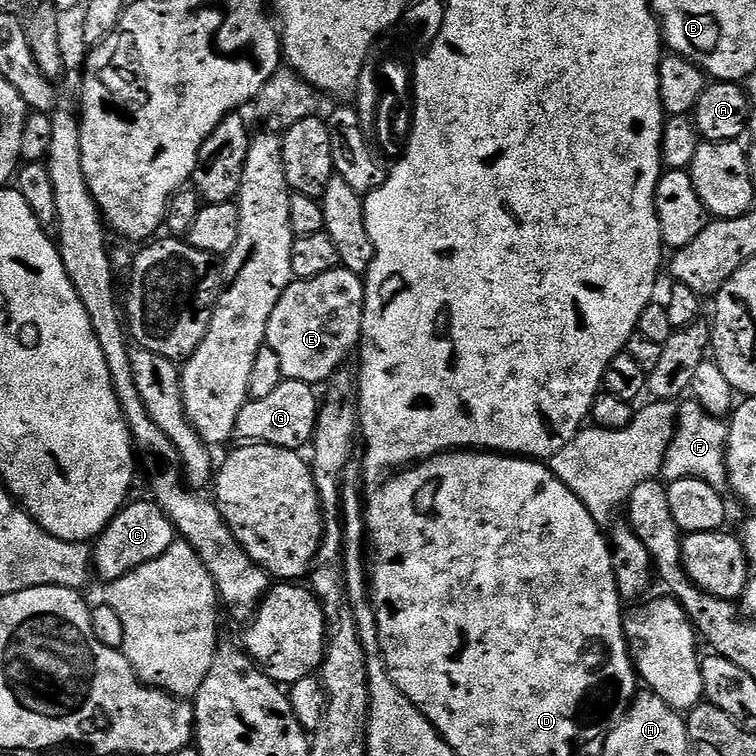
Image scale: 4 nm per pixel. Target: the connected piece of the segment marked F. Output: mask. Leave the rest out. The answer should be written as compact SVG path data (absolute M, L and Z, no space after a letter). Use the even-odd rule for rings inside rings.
M694 399L686 401L677 409L675 437L667 448L661 475L668 482L694 477L713 486L721 494L725 493L728 488L728 464L725 462L728 444L727 423L703 411Z

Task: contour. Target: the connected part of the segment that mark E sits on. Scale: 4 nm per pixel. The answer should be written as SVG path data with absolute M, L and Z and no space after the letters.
M339 267L318 274L318 278L305 280L293 279L287 290L278 298L274 314L266 326L266 347L278 354L278 363L282 365L282 374L286 380L306 382L313 386L331 381L333 374L341 371L344 359L357 351L364 317L364 282L361 276Z

